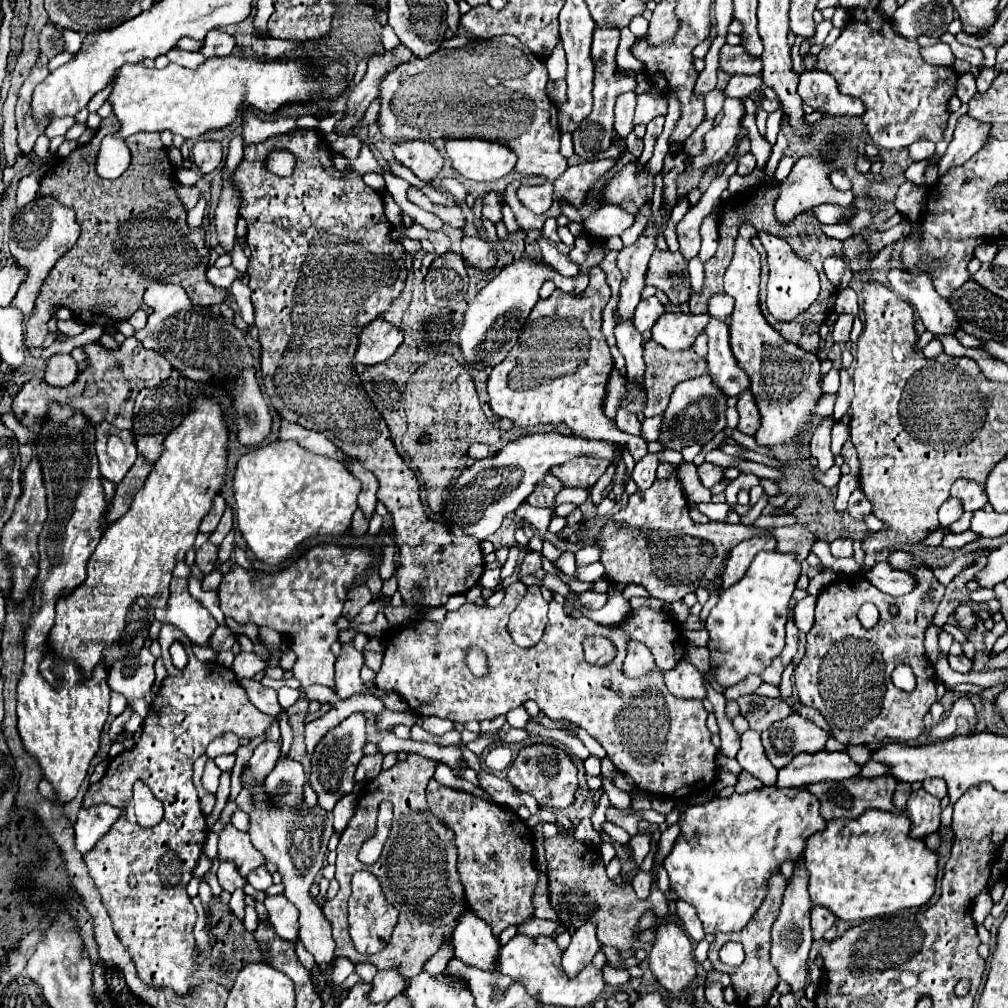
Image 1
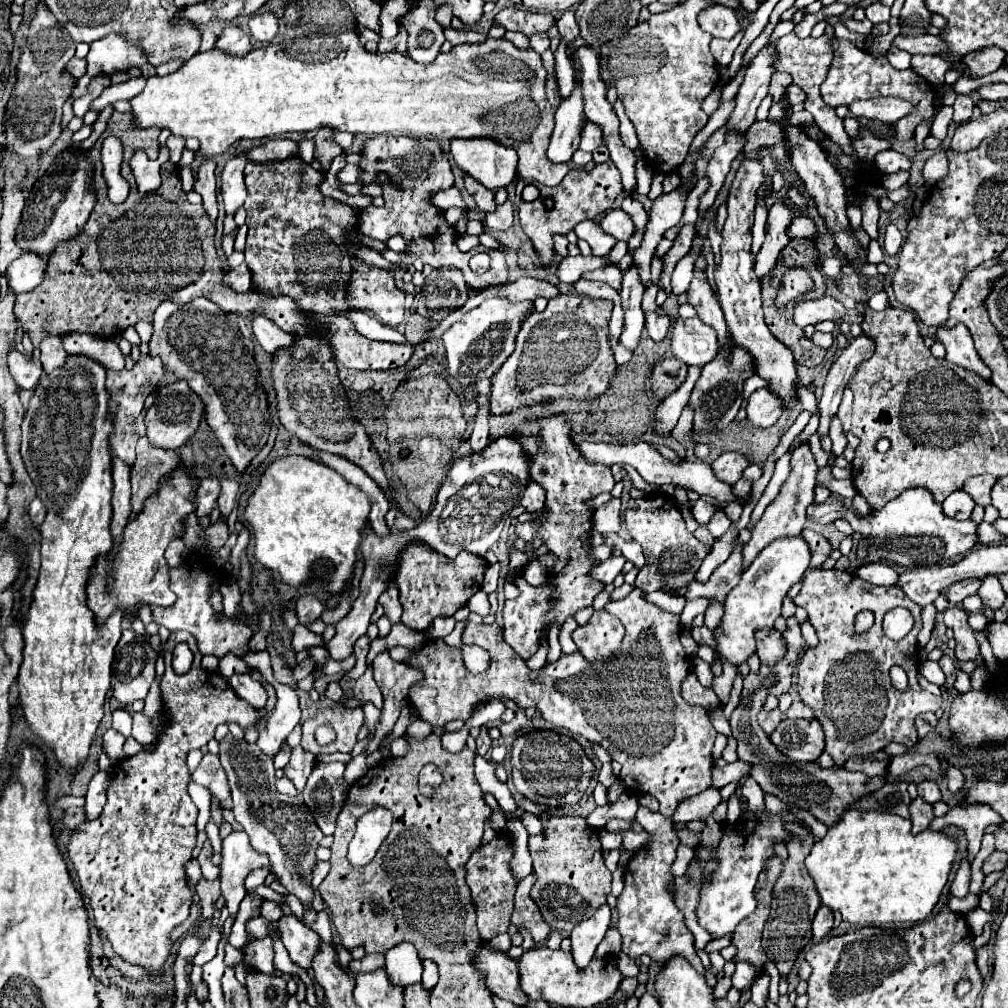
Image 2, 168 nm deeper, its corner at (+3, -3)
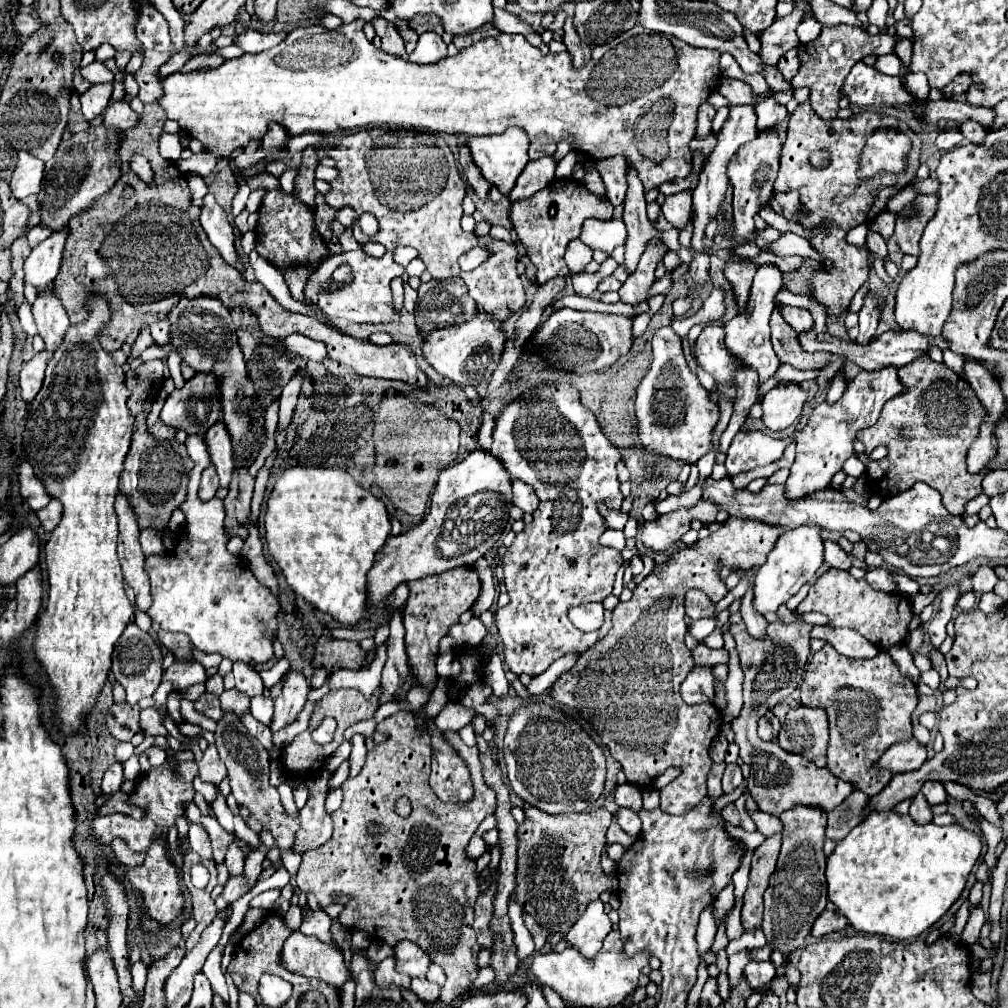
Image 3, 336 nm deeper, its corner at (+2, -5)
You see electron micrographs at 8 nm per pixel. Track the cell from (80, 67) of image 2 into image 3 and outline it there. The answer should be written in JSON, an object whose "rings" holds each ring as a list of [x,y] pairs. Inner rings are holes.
{"rings":[[[91,62],[89,66],[85,66],[85,68],[79,68],[79,72],[81,72],[81,76],[85,78],[85,80],[89,80],[91,84],[97,84],[97,82],[113,82],[113,72],[109,72],[107,68],[105,68],[105,64],[101,64],[101,62]]]}

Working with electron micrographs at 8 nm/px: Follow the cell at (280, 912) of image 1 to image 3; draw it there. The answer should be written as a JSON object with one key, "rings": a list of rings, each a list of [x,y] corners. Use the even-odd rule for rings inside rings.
{"rings":[[[299,928],[285,940],[283,966],[293,974],[319,978],[335,988],[341,988],[349,976],[337,948],[323,944],[315,936],[305,936]]]}

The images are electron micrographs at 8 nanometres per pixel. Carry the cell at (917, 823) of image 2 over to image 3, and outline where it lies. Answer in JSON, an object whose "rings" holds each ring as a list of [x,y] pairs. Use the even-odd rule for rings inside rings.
{"rings":[[[921,792],[913,798],[911,808],[909,808],[909,816],[911,816],[917,824],[927,824],[927,822],[931,822],[933,812],[931,812],[931,806],[927,804],[927,800],[923,798]]]}

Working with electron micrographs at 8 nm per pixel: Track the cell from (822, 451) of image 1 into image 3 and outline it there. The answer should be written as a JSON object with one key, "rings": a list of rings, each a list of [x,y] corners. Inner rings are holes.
{"rings":[[[865,296],[865,304],[859,312],[859,336],[857,336],[857,344],[867,346],[871,344],[875,330],[877,330],[877,322],[879,322],[879,306],[883,306],[881,298],[875,296]]]}

